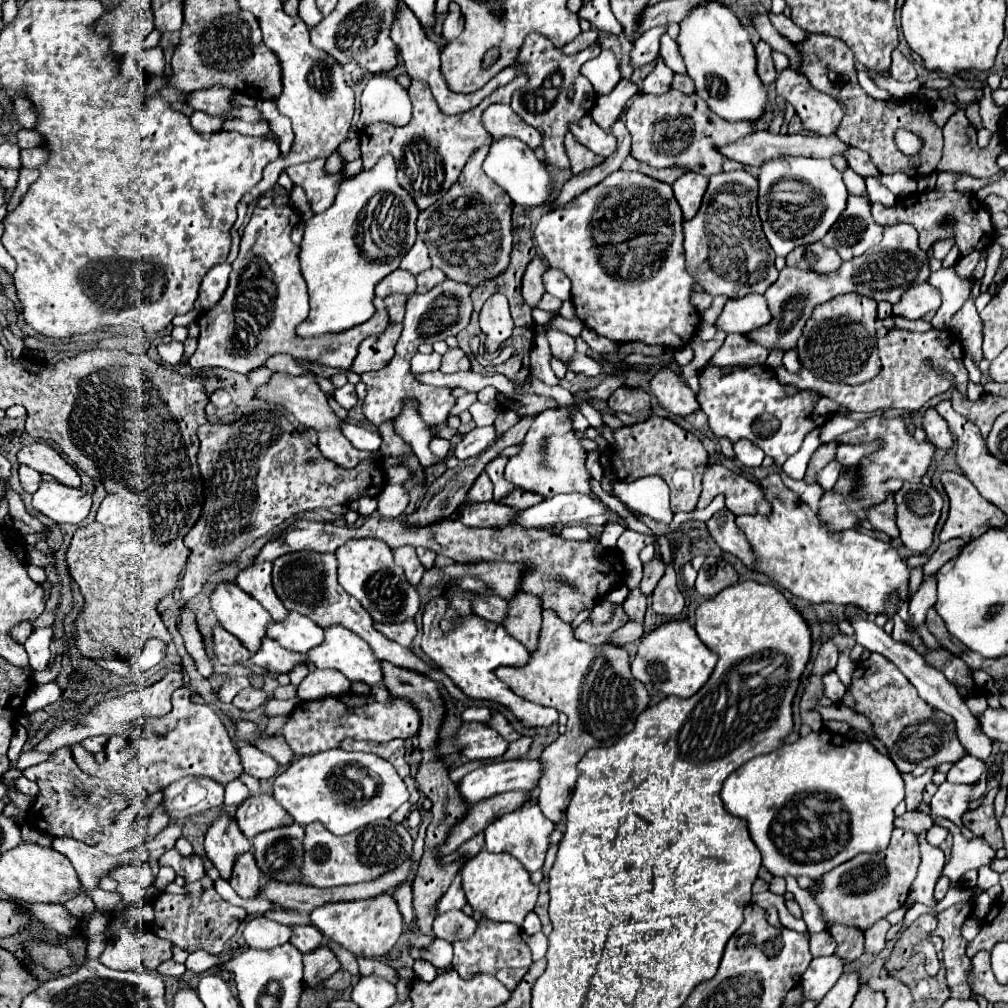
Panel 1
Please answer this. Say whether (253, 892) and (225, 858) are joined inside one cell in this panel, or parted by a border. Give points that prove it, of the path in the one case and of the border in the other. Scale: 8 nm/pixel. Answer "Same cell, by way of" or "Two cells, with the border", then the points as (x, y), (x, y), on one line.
Two cells, with the border (229, 881), (231, 879), (236, 861), (239, 859), (239, 856), (241, 856), (241, 854), (252, 851)

